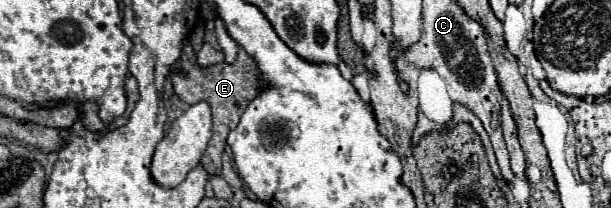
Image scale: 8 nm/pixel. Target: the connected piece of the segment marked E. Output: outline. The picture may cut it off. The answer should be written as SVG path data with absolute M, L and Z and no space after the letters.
M185 42L181 58L171 66L171 82L173 82L175 94L185 104L191 106L191 104L197 104L197 102L207 102L211 106L213 138L209 140L209 146L207 146L207 150L201 158L201 166L207 170L207 174L219 176L221 174L221 154L223 154L225 140L227 140L227 134L229 134L231 126L237 126L237 122L241 120L241 114L245 112L249 102L253 98L257 98L267 88L267 82L261 78L261 70L259 70L257 62L243 48L239 48L237 60L233 64L221 62L217 66L201 68L197 64L197 56L195 56L193 48L189 46L189 42Z

